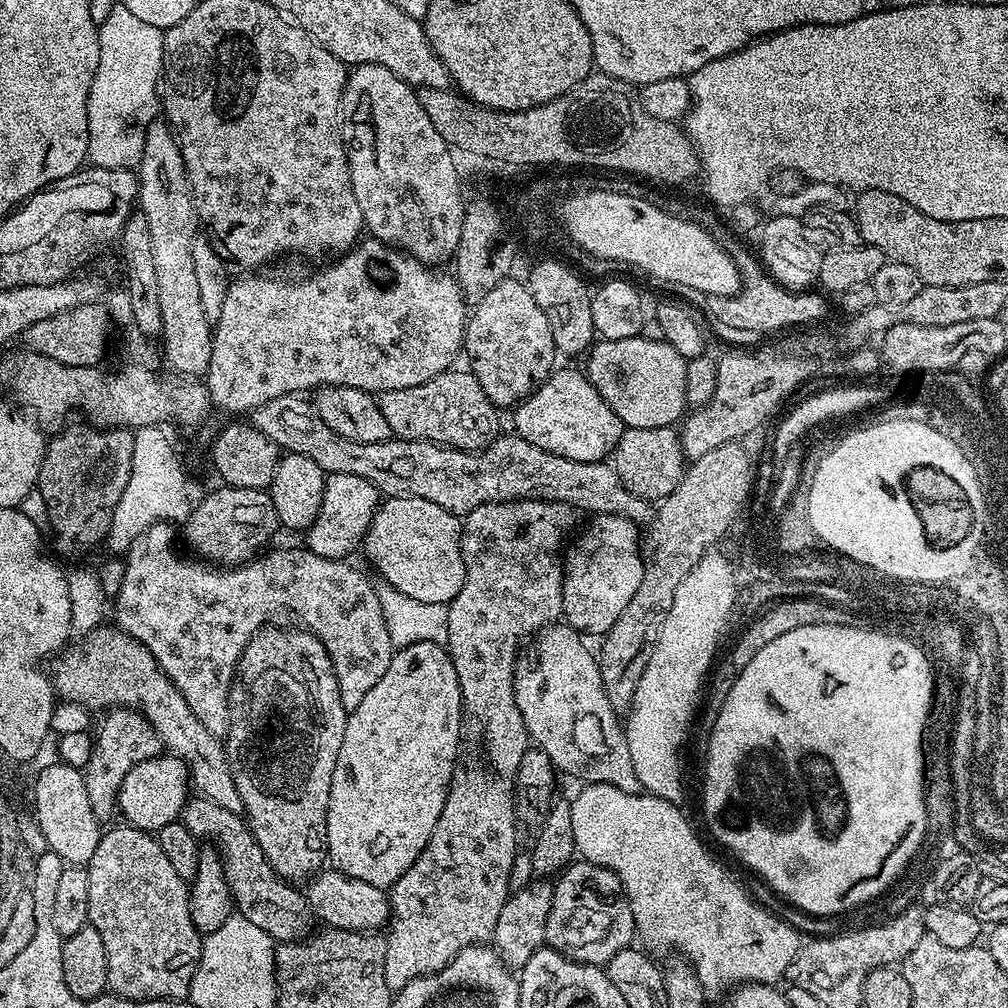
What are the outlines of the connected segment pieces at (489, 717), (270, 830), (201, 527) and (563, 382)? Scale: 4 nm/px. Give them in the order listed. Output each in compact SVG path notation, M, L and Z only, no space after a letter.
M503 500L497 504L480 504L474 510L470 510L467 516L463 517L460 529L460 553L464 559L464 569L466 578L462 582L462 590L452 599L448 605L448 656L454 662L454 670L458 674L460 683L460 699L462 701L462 712L470 723L476 727L476 732L480 735L480 744L484 747L484 761L481 764L472 764L469 768L461 767L457 771L452 784L448 788L446 806L442 806L442 814L438 814L438 826L434 826L434 834L430 834L430 842L418 854L414 866L398 878L398 882L390 889L390 903L392 905L392 915L390 917L390 927L386 932L388 945L386 946L386 986L393 990L404 988L414 978L422 978L442 970L453 960L462 950L466 950L475 944L482 944L492 940L494 926L498 926L498 914L502 914L502 906L506 906L510 895L510 870L514 863L514 858L518 851L516 845L516 802L514 799L514 781L518 762L522 762L522 754L530 747L529 734L526 722L519 712L518 702L515 701L515 676L518 669L516 662L516 651L520 648L520 639L539 633L549 625L555 625L561 619L564 607L562 606L562 582L564 581L564 566L561 560L562 549L565 547L566 539L564 535L572 528L572 516L574 510L569 504L559 504L549 500Z
M300 626L272 627L261 628L240 656L238 679L233 683L232 699L228 705L226 747L236 774L236 789L242 798L248 828L258 846L262 846L266 862L270 862L283 880L300 882L296 880L307 881L315 877L328 860L326 814L349 709L342 702L338 678L326 646L322 646L320 639Z
M219 487L198 500L189 512L182 524L182 540L199 559L213 566L240 566L253 559L279 529L277 510L265 489Z
M557 367L525 400L515 405L512 414L512 420L516 423L515 435L521 436L523 440L534 446L542 446L542 450L550 450L550 454L558 454L574 462L594 462L611 457L618 438L622 438L625 429L618 414L614 414L614 410L606 406L602 394L594 390L587 375L581 369L579 372L576 368Z

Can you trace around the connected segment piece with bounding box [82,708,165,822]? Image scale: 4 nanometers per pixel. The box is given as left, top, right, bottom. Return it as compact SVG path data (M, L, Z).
M114 708L105 716L108 717L101 722L100 729L94 732L90 762L86 762L82 770L91 809L101 822L107 822L112 815L117 815L120 787L122 782L126 782L126 774L130 774L138 762L146 762L165 751L154 726L141 712L133 712L130 708Z

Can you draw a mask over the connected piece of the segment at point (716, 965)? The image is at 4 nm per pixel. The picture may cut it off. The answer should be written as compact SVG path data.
M585 783L580 793L576 797L571 797L570 817L571 825L574 830L574 842L576 843L575 851L579 853L583 859L588 860L592 864L597 864L603 868L611 868L618 874L618 878L624 887L626 898L630 902L630 910L634 914L634 922L639 939L649 940L656 948L668 948L673 944L675 951L683 956L692 968L698 974L698 982L704 988L705 993L712 992L727 993L729 990L737 987L741 982L746 984L763 984L771 972L787 973L788 967L794 962L794 958L798 954L802 937L791 928L784 920L779 920L776 916L771 916L764 908L759 908L750 897L744 893L744 888L704 849L702 841L696 837L696 832L692 829L692 824L686 817L680 813L682 810L680 804L671 804L669 800L664 800L660 796L641 793L624 793L618 787L608 783Z

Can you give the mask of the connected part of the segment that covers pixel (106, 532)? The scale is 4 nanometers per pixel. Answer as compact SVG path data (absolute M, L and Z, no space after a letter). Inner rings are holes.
M87 422L80 423L69 423L53 435L56 436L53 440L51 437L47 441L44 461L36 479L36 488L46 502L47 527L52 528L56 548L64 556L80 556L90 551L95 544L103 545L109 539L122 490L126 490L126 482L130 482L134 458L134 435L129 429L98 428Z

